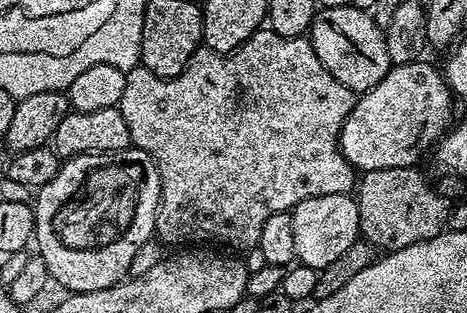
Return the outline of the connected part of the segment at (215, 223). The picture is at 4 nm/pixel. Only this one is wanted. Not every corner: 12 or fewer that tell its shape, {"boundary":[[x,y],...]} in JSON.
{"boundary":[[260,27],[118,109],[161,179],[158,240],[254,250],[351,193],[357,95]]}

